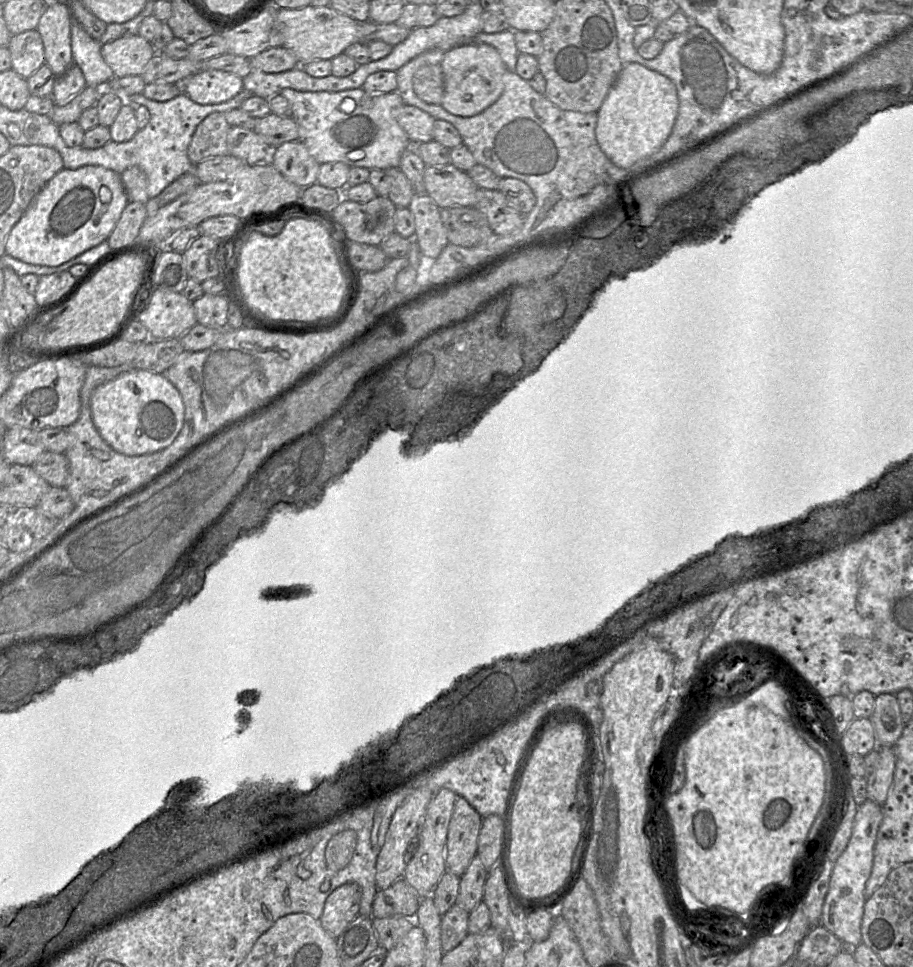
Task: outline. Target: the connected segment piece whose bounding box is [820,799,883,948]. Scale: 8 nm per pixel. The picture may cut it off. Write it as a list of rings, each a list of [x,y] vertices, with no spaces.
[[[867,799],[858,806],[851,837],[847,847],[835,862],[824,900],[820,924],[847,948],[854,948],[862,943],[861,924],[866,902],[865,888],[872,871],[874,846],[882,818],[882,806],[872,800]]]

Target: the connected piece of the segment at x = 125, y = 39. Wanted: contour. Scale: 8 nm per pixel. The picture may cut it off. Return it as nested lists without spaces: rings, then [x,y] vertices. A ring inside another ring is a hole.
[[[139,34],[125,35],[101,45],[101,54],[114,77],[141,75],[156,50]]]

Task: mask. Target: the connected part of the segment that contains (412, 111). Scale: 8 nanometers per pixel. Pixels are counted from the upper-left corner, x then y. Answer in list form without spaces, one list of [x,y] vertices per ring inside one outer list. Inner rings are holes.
[[[404,104],[399,109],[396,109],[396,120],[406,132],[411,145],[434,140],[435,119],[421,109]]]

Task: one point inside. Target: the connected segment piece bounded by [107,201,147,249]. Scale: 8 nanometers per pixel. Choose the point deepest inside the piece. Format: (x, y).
(128, 226)

